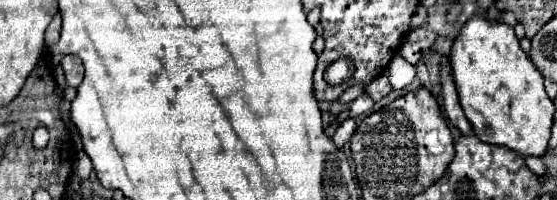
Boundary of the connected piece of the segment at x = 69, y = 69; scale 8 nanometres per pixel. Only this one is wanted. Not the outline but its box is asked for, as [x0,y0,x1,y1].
[62,55,84,87]

